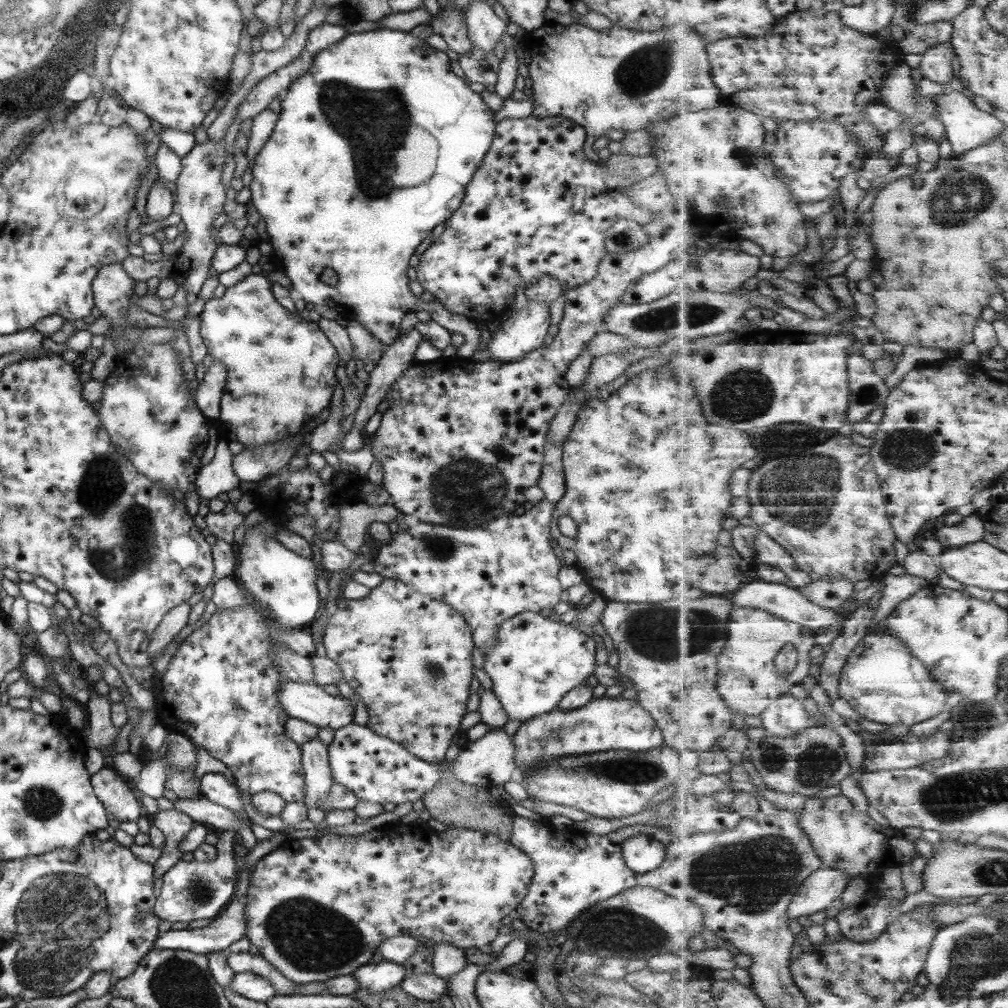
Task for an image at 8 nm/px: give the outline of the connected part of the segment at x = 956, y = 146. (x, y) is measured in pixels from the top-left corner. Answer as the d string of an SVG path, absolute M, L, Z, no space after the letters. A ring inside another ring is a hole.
M952 90L938 96L936 119L940 120L944 125L945 137L952 145L955 155L961 155L964 152L987 144L991 139L1001 135L1006 129L1005 124L993 116L992 113L979 110L969 96Z

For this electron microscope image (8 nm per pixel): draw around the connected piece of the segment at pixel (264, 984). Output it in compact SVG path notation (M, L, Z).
M250 972L233 973L229 983L229 990L242 996L247 1001L265 1003L275 994L272 984Z

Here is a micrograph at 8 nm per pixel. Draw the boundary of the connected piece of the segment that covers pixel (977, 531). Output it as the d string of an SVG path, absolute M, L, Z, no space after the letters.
M974 512L966 516L961 524L953 526L945 525L937 530L936 539L941 544L944 544L946 549L952 549L984 541L985 530L983 516L978 512Z

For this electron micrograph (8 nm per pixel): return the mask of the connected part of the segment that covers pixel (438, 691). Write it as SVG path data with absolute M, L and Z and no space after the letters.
M383 578L381 584L369 589L369 592L359 600L343 598L335 600L335 603L335 612L328 618L322 630L322 645L326 652L325 657L337 664L339 671L341 671L341 678L357 694L357 698L363 702L368 716L366 727L371 732L376 733L377 736L383 736L400 744L419 760L433 764L443 761L445 750L447 750L451 738L456 734L464 734L464 731L459 728L459 721L466 714L465 704L469 696L469 682L473 678L471 675L471 668L473 668L471 665L471 650L474 643L472 642L471 629L467 626L465 619L444 602L431 600L428 596L421 596L420 592L415 592L414 588L409 588L407 584L389 578Z

